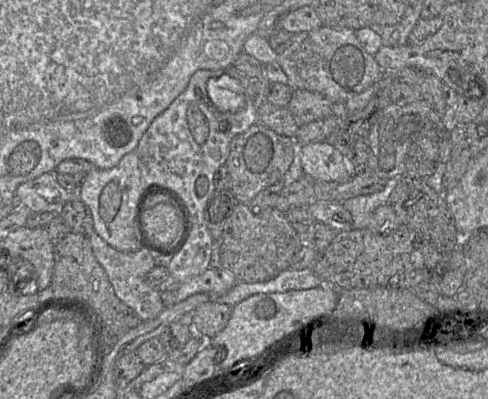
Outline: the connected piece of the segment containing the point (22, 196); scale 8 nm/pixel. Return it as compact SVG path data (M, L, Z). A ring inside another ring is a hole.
M55 172L44 173L41 176L20 184L15 192L18 204L24 205L32 213L60 213L63 206L77 197L59 185Z

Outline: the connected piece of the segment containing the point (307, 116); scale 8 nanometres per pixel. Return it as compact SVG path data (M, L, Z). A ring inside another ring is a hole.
M295 89L287 108L299 127L326 118L332 113L333 102L325 96L308 90Z

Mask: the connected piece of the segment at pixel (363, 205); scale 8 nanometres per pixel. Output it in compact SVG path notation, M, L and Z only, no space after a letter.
M397 179L387 180L385 187L378 192L359 195L342 202L353 219L353 229L367 229L372 212L379 206L388 203L388 199L397 185Z

